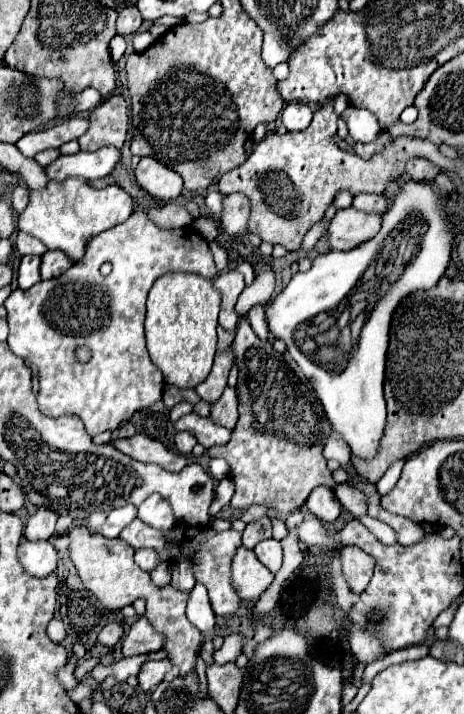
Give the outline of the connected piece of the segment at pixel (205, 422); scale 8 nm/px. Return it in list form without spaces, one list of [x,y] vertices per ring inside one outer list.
[[[194,412],[182,416],[182,418],[174,424],[174,428],[176,428],[178,432],[182,432],[182,430],[192,432],[192,434],[196,436],[196,440],[198,440],[204,448],[210,448],[210,446],[216,446],[216,444],[226,444],[226,442],[230,440],[230,436],[232,436],[232,432],[230,432],[228,428],[214,424],[210,416],[208,416],[208,418],[202,418],[202,416],[194,414]]]

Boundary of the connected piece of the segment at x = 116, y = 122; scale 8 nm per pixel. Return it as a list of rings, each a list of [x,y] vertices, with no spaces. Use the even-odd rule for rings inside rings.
[[[120,94],[110,96],[90,114],[90,128],[78,140],[80,149],[93,152],[110,144],[121,149],[126,141],[126,132],[128,132],[126,100]]]

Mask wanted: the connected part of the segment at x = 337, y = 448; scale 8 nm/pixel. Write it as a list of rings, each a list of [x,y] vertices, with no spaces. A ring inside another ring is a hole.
[[[330,434],[330,438],[326,440],[322,454],[324,454],[326,460],[334,458],[334,460],[338,460],[340,464],[348,464],[348,462],[350,462],[350,448],[348,448],[348,444],[346,444],[342,438],[334,436],[334,434]]]

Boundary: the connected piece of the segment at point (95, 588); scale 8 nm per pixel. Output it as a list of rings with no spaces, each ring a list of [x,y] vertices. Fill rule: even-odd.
[[[74,528],[68,532],[70,536],[70,558],[78,570],[84,586],[98,598],[98,602],[108,610],[120,610],[124,606],[134,604],[138,598],[146,602],[144,616],[148,622],[164,636],[164,648],[172,664],[178,666],[180,676],[188,676],[196,672],[196,656],[200,652],[202,634],[200,630],[186,618],[186,602],[190,598],[188,592],[182,592],[168,586],[156,586],[148,572],[140,570],[134,562],[134,550],[124,540],[104,538],[102,534],[90,534],[86,528]]]

